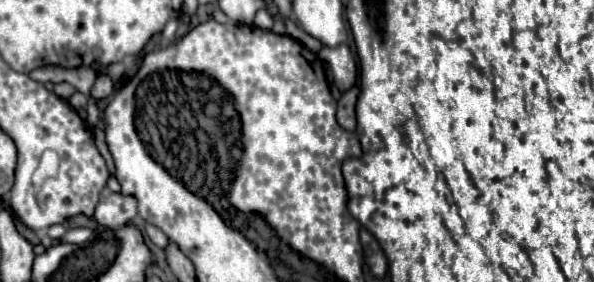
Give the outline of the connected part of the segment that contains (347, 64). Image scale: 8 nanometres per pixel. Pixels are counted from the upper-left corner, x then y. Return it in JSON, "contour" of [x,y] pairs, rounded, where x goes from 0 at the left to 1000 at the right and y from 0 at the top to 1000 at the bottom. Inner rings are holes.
{"contour":[[[574,156],[571,170],[544,163],[537,177],[537,206],[554,227],[564,305],[574,326],[584,326],[598,298],[598,284],[601,284],[601,220],[598,220],[598,199],[594,199],[594,184],[584,156]]]}

